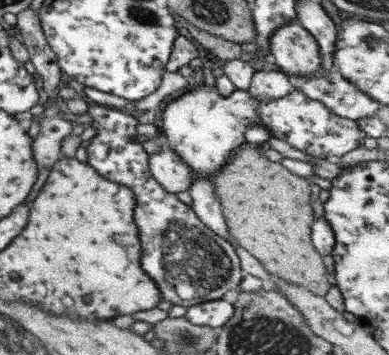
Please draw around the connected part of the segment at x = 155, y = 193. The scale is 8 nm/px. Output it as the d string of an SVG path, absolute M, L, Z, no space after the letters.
M89 102L87 113L92 118L92 128L96 128L96 135L90 139L90 144L86 146L86 152L88 152L87 163L95 168L100 176L106 176L108 180L114 180L118 184L132 188L134 198L136 198L134 224L138 226L142 252L146 252L146 254L142 254L141 268L147 276L150 276L151 280L154 280L161 300L168 300L174 305L179 304L187 308L198 303L222 299L227 292L236 290L244 273L241 270L240 260L236 256L234 248L228 242L224 242L214 230L210 230L196 216L192 206L185 205L175 194L166 192L152 176L148 164L149 154L142 147L143 142L134 137L138 134L137 115L91 102Z

